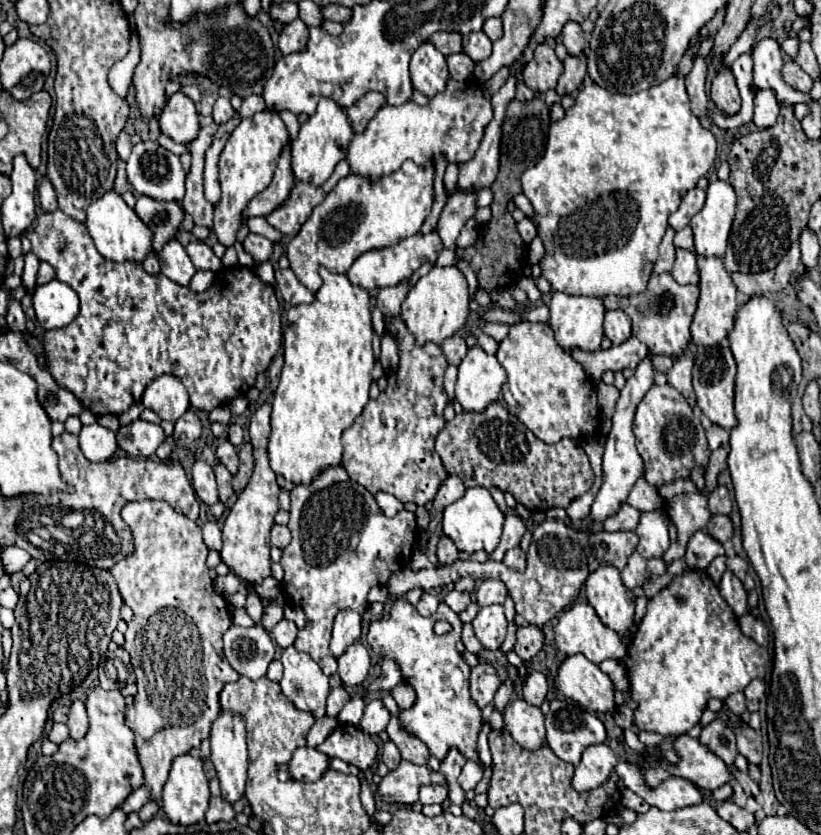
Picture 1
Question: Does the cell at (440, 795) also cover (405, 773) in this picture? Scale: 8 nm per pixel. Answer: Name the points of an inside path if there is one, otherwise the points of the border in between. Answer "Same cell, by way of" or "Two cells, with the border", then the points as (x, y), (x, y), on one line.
Two cells, with the border (419, 805), (419, 791), (421, 790), (422, 786), (434, 784), (445, 786)

